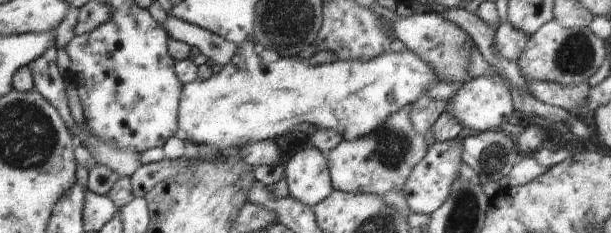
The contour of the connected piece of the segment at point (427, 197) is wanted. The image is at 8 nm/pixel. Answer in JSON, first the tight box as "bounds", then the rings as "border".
{"bounds":[402,138,462,216],"border":[[[461,138],[451,141],[436,141],[425,157],[414,167],[404,185],[402,194],[406,196],[408,203],[406,211],[430,216],[438,207],[441,207],[450,195],[450,189],[452,189],[454,179],[458,177],[460,165],[462,165]]]}

